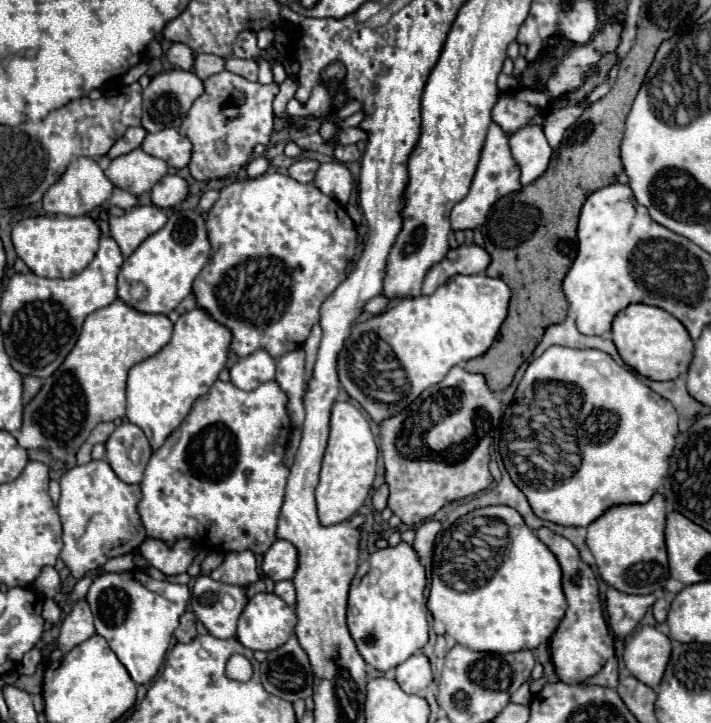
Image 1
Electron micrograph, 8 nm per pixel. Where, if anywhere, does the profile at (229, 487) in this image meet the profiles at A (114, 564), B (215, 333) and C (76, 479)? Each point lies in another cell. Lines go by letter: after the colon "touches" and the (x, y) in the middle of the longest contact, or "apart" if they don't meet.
A: apart
B: touches (186, 416)
C: touches (137, 512)

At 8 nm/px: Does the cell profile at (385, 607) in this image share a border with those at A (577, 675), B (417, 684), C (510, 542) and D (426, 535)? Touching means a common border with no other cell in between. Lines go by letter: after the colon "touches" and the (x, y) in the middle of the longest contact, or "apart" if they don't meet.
A: apart
B: touches (407, 658)
C: touches (426, 596)
D: touches (417, 553)

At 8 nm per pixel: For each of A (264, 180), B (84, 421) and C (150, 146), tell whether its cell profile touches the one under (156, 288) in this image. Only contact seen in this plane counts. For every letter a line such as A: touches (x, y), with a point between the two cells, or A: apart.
A: touches (209, 253)
B: touches (139, 310)
C: apart

